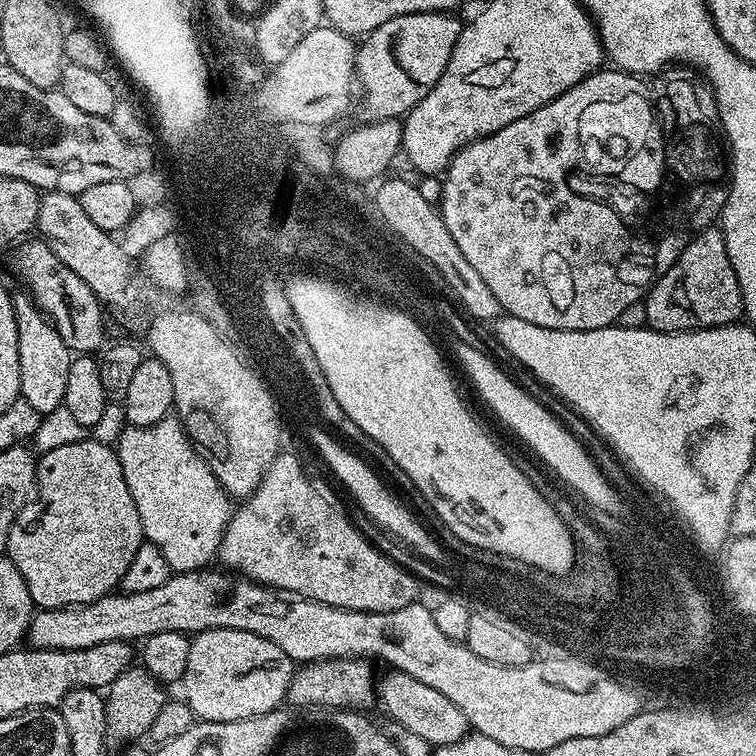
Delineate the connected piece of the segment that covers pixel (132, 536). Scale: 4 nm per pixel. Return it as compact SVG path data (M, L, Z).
M85 438L78 442L70 442L70 446L58 446L58 450L50 450L39 457L36 466L36 488L34 499L24 505L18 514L14 526L10 530L6 555L18 566L18 574L26 578L26 586L30 590L30 598L37 609L42 608L74 608L77 604L89 604L98 598L109 595L120 588L122 574L130 566L134 554L138 554L138 546L145 543L142 522L138 518L138 506L134 506L134 498L130 498L130 486L126 486L126 478L122 474L120 459L116 456L115 447L98 442L94 438Z

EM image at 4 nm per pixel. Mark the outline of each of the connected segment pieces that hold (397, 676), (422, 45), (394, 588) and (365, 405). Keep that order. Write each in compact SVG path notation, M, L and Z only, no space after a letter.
M395 670L385 671L385 676L378 680L378 704L388 711L388 720L400 724L410 734L419 734L434 746L458 742L468 735L470 725L467 718L434 686L426 686L426 682L418 682L418 678L410 678L410 674Z
M419 12L418 14L402 14L398 18L390 18L390 22L382 22L359 41L356 49L355 83L364 91L365 121L395 120L407 116L408 111L430 92L442 76L446 62L460 37L462 20L459 15L447 12Z
M288 450L281 451L280 455L274 458L274 462L266 470L262 482L253 490L251 496L243 501L244 504L233 511L230 522L222 534L222 542L218 553L218 560L225 569L231 570L248 580L253 580L256 584L265 584L271 588L281 588L302 594L311 600L317 600L330 606L338 606L346 610L358 610L359 612L389 612L390 610L402 610L408 604L417 603L418 581L415 576L411 576L405 568L401 568L399 563L391 555L383 556L338 509L332 505L332 500L328 496L323 496L318 489L312 485L312 480L308 477L308 472L304 469L304 464Z
M292 280L292 305L294 305L294 314L300 315L302 321L302 331L308 332L310 347L316 348L316 357L319 364L324 364L324 373L327 380L332 380L334 395L340 396L342 410L347 410L351 420L356 420L357 426L363 426L366 434L374 437L374 442L382 445L385 457L393 460L406 475L412 479L412 484L428 499L430 507L436 511L436 516L449 528L451 535L460 540L464 540L474 547L480 547L482 550L496 552L500 558L508 557L516 559L518 562L526 563L531 568L540 568L552 576L563 577L573 571L574 565L578 560L578 544L574 539L573 529L564 525L564 520L558 513L552 509L552 504L532 485L532 480L484 433L484 428L479 424L480 420L476 416L469 418L460 408L460 404L465 397L461 393L456 393L456 388L452 385L452 376L449 365L440 367L443 361L437 361L435 354L430 354L427 340L420 337L419 330L414 330L410 322L405 322L404 317L395 316L378 304L372 308L372 304L363 304L361 300L352 300L348 292L340 292L336 284L324 284L324 280Z

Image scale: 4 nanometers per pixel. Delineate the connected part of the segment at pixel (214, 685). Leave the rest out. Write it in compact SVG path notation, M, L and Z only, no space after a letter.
M211 628L205 632L197 632L191 637L191 641L190 658L186 662L182 681L182 699L200 720L238 722L242 718L254 718L272 712L285 703L292 681L294 661L282 650L278 650L274 642L258 638L258 634L250 634L246 630L229 628Z

